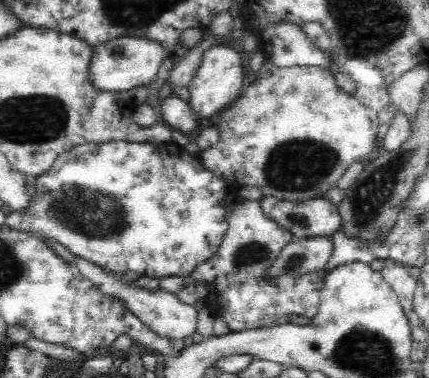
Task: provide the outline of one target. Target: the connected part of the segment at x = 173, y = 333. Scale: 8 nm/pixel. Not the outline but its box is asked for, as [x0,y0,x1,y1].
[76,257,198,342]

